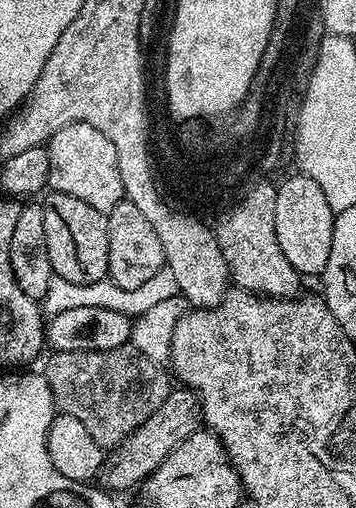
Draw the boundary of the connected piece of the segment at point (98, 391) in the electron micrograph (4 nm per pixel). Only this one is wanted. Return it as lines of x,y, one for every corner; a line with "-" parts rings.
130,342
114,349
58,351
47,357
42,374
52,389
55,408
82,422
104,451
117,447
172,390
171,376

